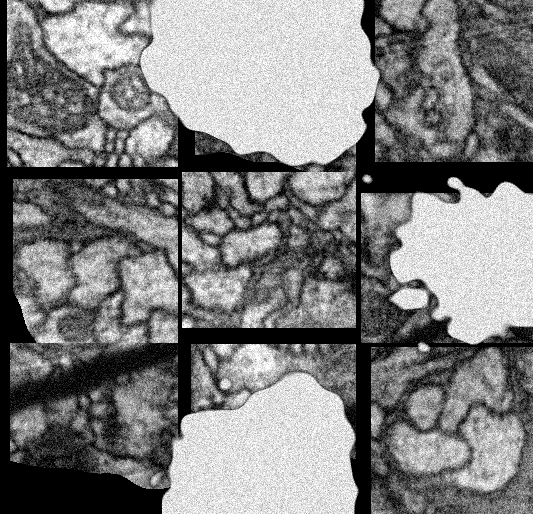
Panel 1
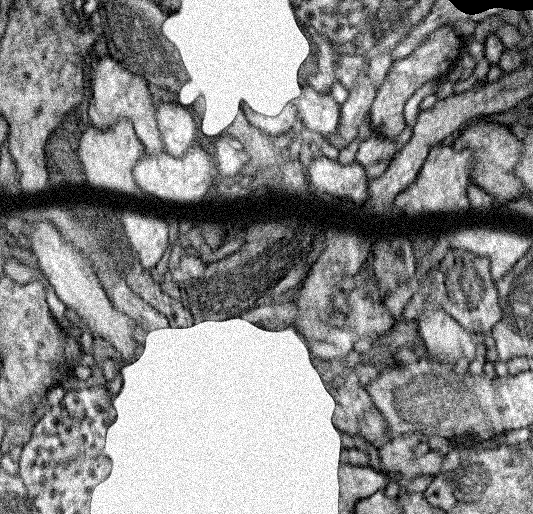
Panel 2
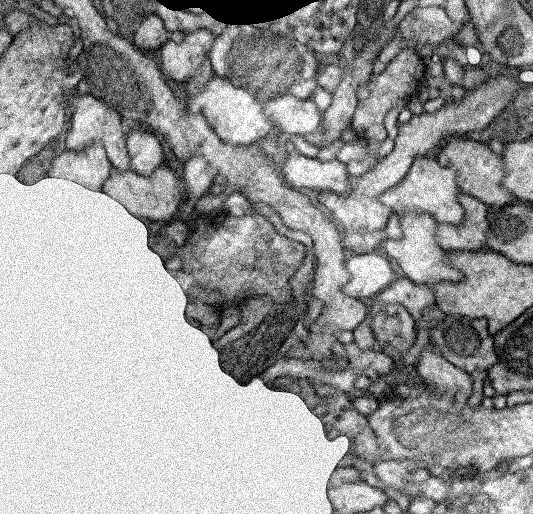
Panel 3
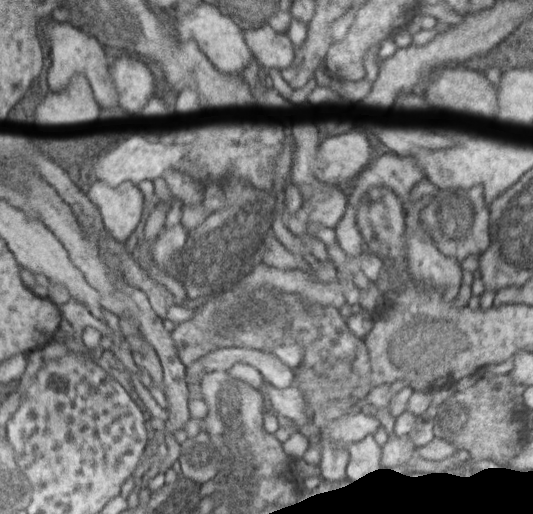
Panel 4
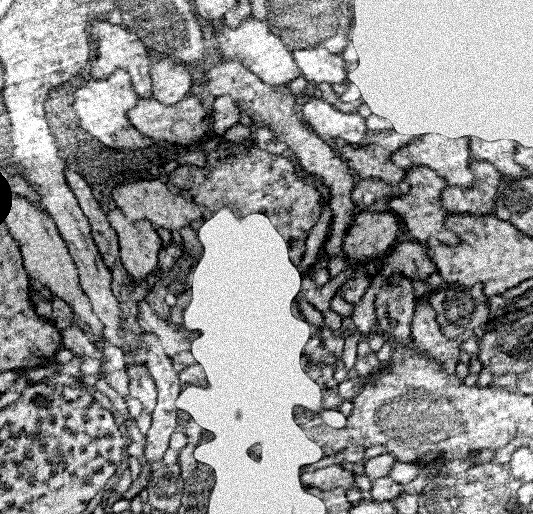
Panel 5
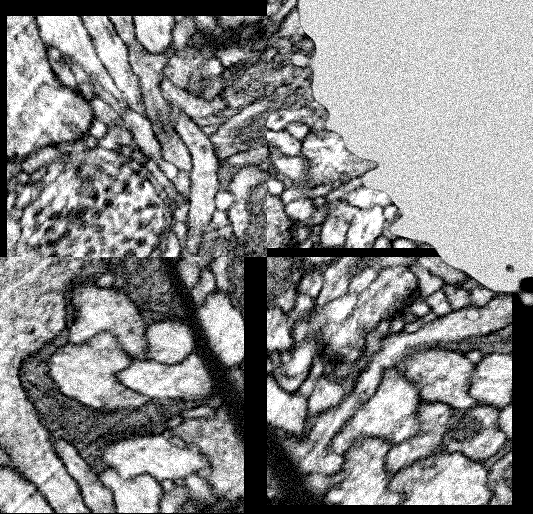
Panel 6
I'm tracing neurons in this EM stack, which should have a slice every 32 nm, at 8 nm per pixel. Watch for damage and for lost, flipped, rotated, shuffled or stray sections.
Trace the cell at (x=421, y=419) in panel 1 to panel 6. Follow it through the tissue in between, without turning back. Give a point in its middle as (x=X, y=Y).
(x=171, y=342)

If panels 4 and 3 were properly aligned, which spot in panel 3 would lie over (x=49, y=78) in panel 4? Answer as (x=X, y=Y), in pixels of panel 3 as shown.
(x=67, y=138)

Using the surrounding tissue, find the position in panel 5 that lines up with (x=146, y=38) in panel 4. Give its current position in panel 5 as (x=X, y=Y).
(x=191, y=47)

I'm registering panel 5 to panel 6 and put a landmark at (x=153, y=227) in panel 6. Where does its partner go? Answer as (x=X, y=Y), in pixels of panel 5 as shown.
(x=108, y=457)

